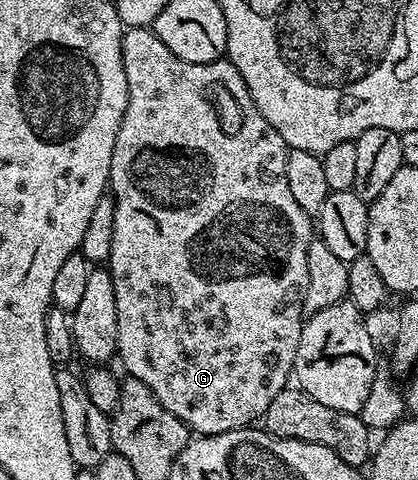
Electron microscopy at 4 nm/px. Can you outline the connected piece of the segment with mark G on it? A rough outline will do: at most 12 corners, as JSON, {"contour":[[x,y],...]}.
{"contour":[[122,35],[117,356],[265,418],[312,217],[228,59]]}

